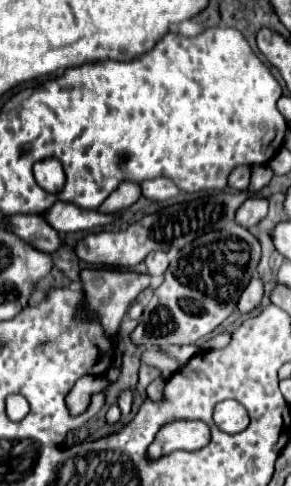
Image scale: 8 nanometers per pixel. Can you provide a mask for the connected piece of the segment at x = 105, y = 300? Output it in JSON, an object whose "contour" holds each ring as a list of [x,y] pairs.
{"contour":[[[82,268],[80,282],[82,282],[82,292],[88,294],[88,306],[94,308],[92,312],[96,312],[96,316],[100,316],[100,324],[104,324],[108,338],[114,338],[120,326],[120,320],[128,312],[128,306],[144,288],[148,288],[150,278],[146,274],[122,272],[122,270],[112,270],[112,268]]]}

